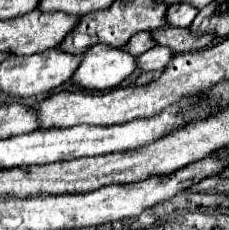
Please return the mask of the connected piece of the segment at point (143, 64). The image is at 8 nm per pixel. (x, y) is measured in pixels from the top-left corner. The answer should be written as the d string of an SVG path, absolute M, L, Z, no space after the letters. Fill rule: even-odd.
M157 45L155 49L149 49L147 53L137 57L137 67L141 71L163 71L171 61L171 57L173 57L173 51L169 47Z

